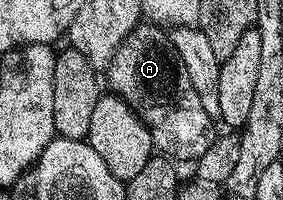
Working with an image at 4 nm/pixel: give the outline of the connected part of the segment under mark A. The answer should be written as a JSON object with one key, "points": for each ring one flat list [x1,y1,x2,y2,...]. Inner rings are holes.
{"points":[[141,23,117,47,105,70,110,92,139,117,149,131,151,144,164,157,176,162,194,162,217,138,216,122,201,107,201,98,181,63,168,30,154,23]]}

